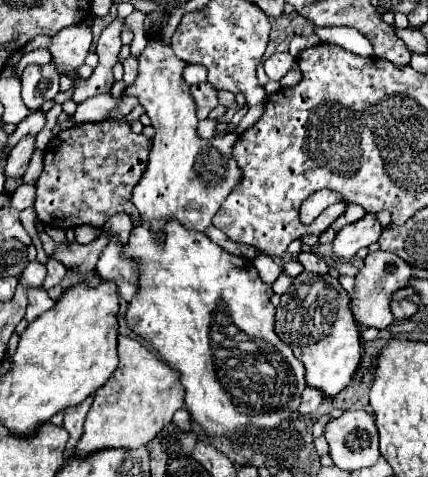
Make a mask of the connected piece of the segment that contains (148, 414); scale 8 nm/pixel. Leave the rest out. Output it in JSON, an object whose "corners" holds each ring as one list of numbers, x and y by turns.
{"corners":[[118,335,118,369,114,371,114,377,110,377,110,381,106,381,106,385,102,385,96,391,94,403,90,413,86,415,86,423,84,423,84,435,78,441,74,455,78,459,84,459,96,451,104,451,104,449,138,449,148,445,170,421,172,415,184,407,184,387,178,379,178,373,174,369,168,369,168,365,164,361,160,361,154,353,150,353,140,341]]}

